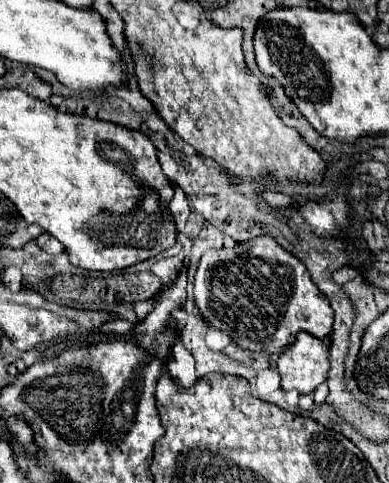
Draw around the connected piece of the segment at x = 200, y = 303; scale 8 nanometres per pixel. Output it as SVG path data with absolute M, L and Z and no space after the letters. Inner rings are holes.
M253 237L233 249L209 249L197 267L195 275L195 307L205 321L219 331L233 337L237 345L249 351L281 355L295 339L299 331L307 331L319 339L331 333L333 309L325 295L313 283L307 267L289 251L285 251L273 237Z

